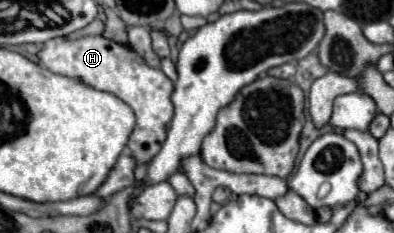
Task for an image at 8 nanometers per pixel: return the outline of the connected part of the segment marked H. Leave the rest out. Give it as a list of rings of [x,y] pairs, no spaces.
[[[86,35],[80,39],[68,39],[68,37],[56,37],[46,43],[42,43],[38,51],[40,65],[66,77],[78,77],[86,85],[92,85],[94,89],[114,93],[124,103],[128,103],[136,115],[136,127],[130,135],[128,149],[138,159],[138,163],[148,163],[162,147],[166,139],[166,127],[172,121],[174,109],[172,109],[172,81],[162,73],[162,69],[150,67],[142,55],[138,55],[128,45],[120,45],[112,39],[106,39],[104,35]]]

